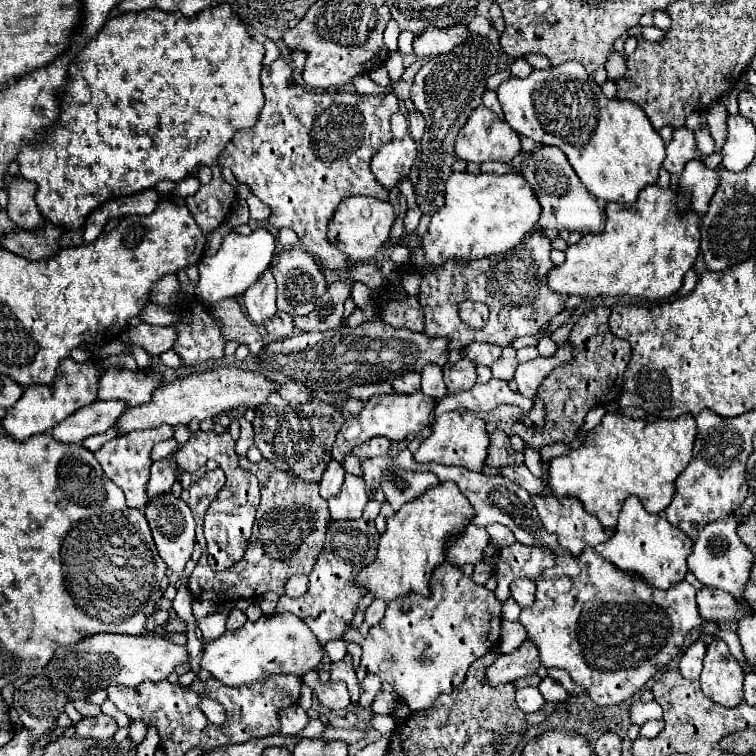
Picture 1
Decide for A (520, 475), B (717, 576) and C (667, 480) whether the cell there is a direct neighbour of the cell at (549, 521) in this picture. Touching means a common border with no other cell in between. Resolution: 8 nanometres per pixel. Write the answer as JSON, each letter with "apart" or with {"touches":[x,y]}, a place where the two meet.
{"A":{"touches":[543,490]},"B":"apart","C":{"touches":[577,499]}}

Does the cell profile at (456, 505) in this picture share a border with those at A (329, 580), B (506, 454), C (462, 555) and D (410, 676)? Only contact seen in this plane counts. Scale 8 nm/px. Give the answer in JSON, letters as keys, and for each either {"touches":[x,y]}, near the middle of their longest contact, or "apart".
{"A":{"touches":[366,567]},"B":"apart","C":{"touches":[454,538]},"D":{"touches":[418,592]}}

